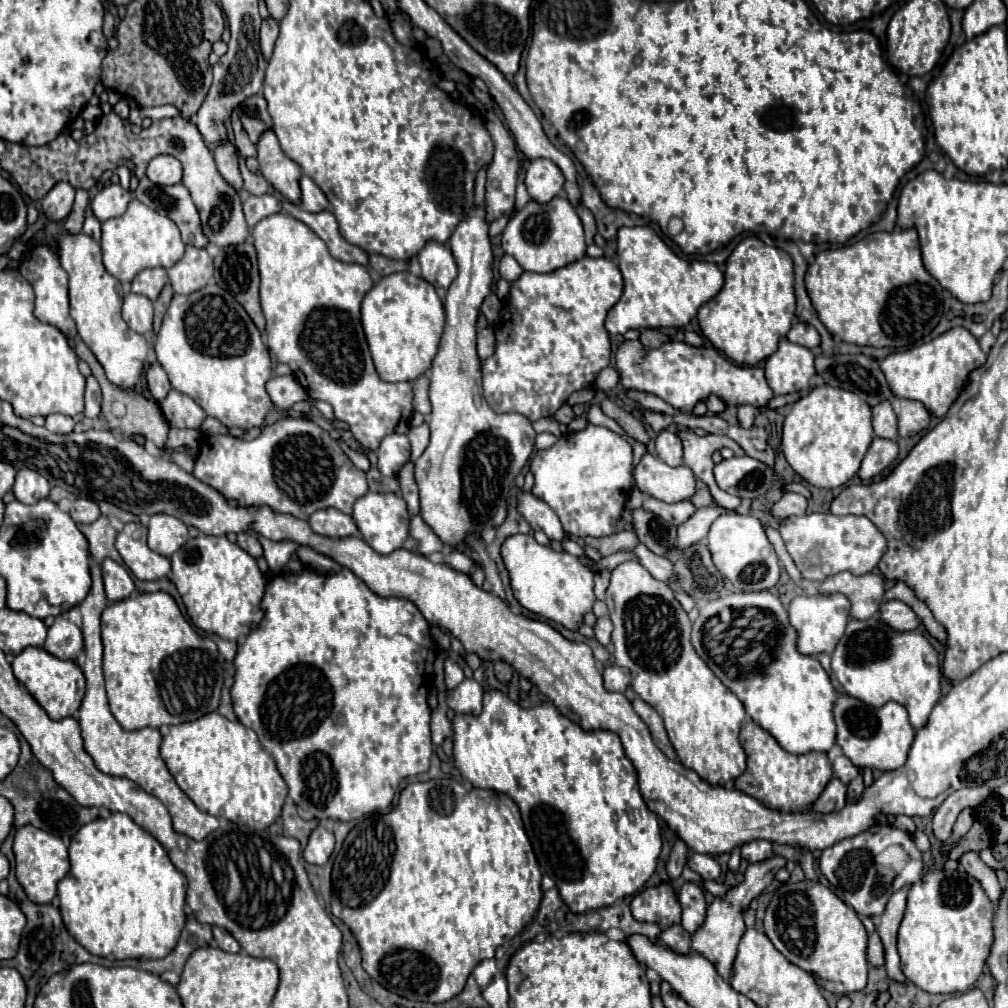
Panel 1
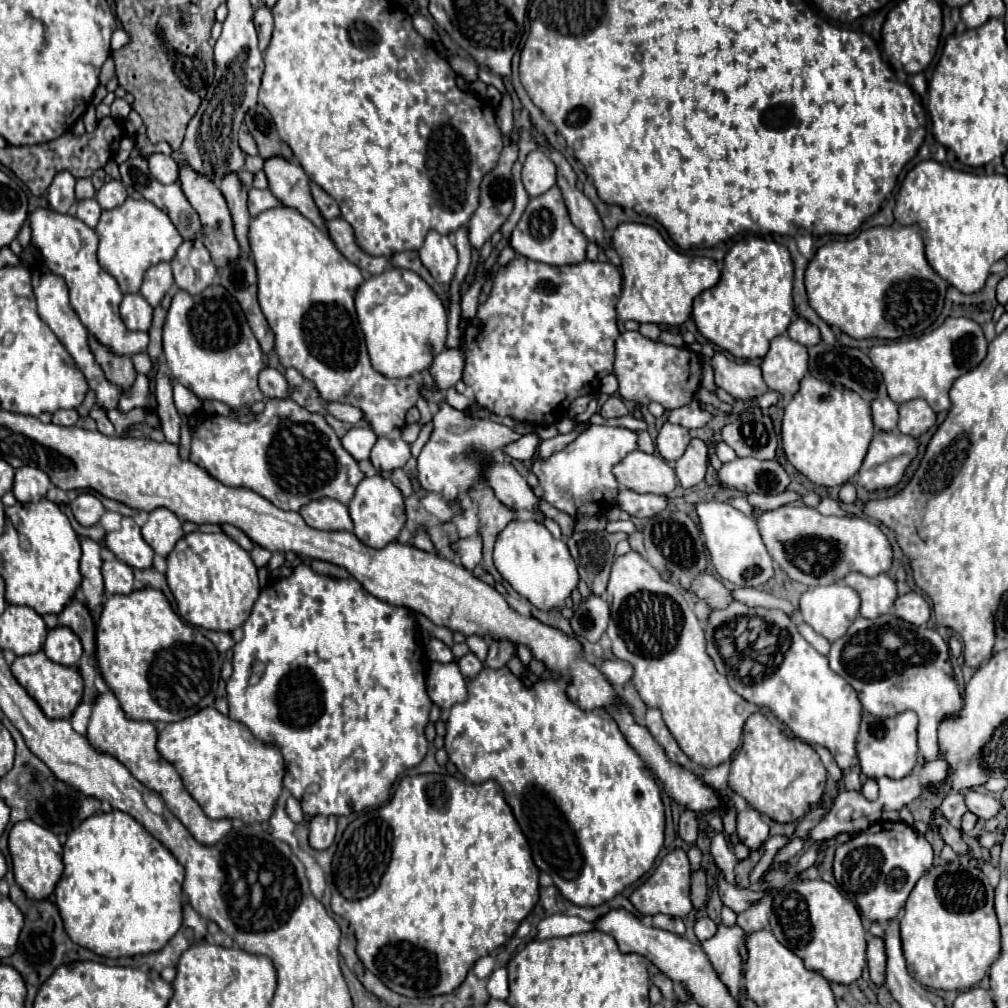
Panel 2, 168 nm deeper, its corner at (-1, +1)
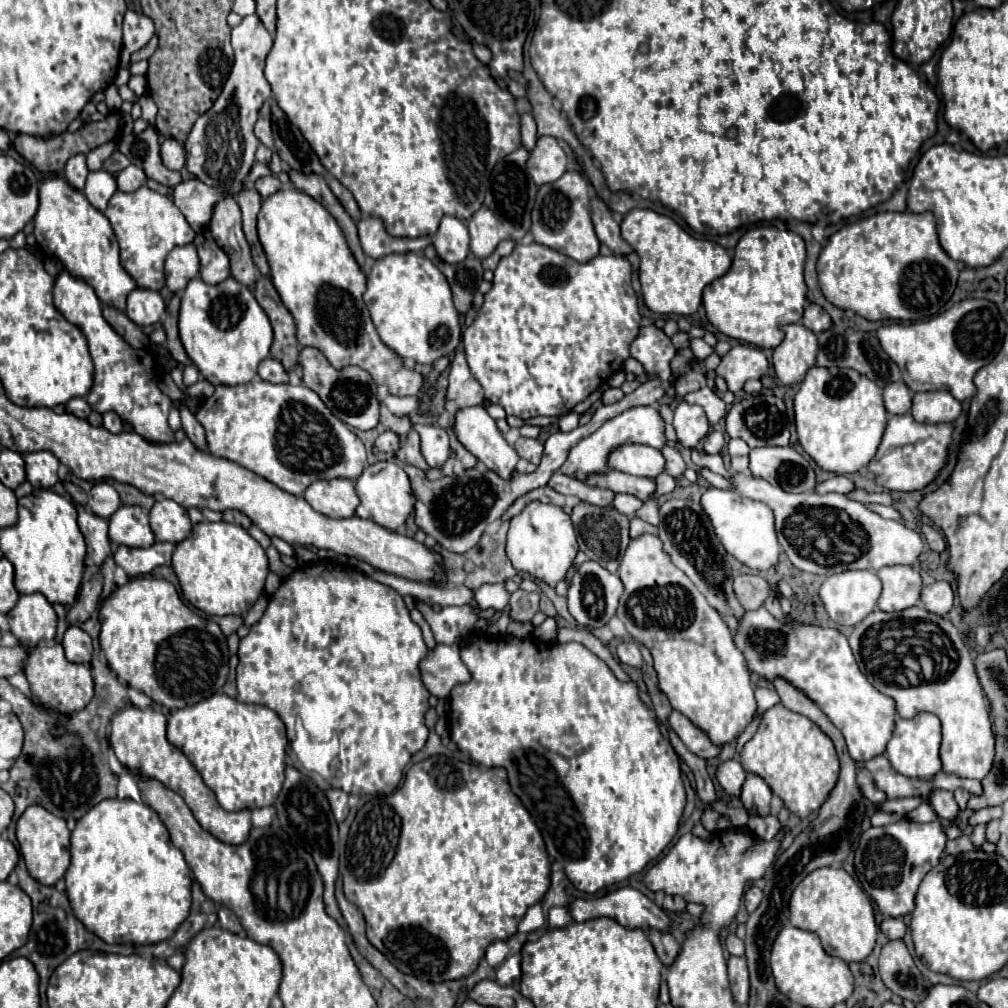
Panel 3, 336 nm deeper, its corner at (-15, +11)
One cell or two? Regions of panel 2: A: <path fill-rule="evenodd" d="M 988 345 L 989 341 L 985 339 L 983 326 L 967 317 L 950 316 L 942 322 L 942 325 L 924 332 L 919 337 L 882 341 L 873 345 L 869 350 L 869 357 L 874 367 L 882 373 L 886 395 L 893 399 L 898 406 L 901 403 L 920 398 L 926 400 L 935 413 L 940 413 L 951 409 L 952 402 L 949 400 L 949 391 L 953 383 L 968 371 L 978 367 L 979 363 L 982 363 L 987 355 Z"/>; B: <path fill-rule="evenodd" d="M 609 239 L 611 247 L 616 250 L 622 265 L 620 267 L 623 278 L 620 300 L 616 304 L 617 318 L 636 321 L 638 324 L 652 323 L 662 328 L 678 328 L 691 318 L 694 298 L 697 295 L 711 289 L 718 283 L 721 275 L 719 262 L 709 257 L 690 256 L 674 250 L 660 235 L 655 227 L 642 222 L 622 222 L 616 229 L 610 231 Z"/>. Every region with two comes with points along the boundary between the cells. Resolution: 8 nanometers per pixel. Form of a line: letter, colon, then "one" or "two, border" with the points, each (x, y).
A: one
B: one

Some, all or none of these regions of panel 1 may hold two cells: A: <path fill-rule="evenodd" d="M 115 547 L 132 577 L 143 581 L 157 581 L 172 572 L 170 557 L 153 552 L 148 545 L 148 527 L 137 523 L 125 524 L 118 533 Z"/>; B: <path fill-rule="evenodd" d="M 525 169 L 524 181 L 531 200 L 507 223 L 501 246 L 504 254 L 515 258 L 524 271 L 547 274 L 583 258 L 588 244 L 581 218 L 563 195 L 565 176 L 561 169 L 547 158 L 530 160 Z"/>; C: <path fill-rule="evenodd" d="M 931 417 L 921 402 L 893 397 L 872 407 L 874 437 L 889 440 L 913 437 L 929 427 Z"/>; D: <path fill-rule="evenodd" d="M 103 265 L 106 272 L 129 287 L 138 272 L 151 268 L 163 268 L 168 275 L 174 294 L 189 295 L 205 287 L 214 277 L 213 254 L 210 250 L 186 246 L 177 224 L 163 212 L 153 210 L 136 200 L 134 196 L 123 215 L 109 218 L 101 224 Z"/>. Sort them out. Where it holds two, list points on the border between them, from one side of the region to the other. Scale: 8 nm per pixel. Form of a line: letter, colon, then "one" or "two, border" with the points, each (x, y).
A: one
B: two, border (562, 195), (555, 195), (545, 203), (531, 200)
C: two, border (891, 400), (891, 406), (897, 419), (897, 435), (899, 437)
D: two, border (186, 246), (180, 258), (165, 270)

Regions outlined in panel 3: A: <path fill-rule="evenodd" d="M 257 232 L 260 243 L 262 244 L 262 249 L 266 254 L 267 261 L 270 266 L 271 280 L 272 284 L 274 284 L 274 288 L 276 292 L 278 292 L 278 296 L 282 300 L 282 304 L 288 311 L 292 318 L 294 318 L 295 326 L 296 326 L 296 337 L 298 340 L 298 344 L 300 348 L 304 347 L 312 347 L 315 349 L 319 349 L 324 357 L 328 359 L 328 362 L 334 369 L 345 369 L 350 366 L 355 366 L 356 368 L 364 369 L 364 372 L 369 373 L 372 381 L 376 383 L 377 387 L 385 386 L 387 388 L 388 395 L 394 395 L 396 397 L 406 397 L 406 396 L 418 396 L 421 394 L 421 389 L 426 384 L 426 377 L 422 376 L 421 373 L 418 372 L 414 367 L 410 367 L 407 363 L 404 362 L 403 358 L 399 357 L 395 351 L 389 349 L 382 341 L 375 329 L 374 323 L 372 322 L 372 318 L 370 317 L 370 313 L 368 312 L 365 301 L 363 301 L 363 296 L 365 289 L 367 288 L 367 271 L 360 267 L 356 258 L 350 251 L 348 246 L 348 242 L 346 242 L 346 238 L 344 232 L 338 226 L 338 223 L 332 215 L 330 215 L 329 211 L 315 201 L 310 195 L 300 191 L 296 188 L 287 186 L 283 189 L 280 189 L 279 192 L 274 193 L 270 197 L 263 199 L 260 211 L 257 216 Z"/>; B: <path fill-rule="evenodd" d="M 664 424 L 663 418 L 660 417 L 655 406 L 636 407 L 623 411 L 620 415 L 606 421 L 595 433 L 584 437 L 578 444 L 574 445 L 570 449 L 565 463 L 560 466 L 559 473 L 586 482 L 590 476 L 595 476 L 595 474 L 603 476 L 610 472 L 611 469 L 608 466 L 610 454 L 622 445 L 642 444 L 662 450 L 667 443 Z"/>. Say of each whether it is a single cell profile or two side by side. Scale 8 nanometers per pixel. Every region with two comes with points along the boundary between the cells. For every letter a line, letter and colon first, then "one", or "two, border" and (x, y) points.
A: one
B: one

